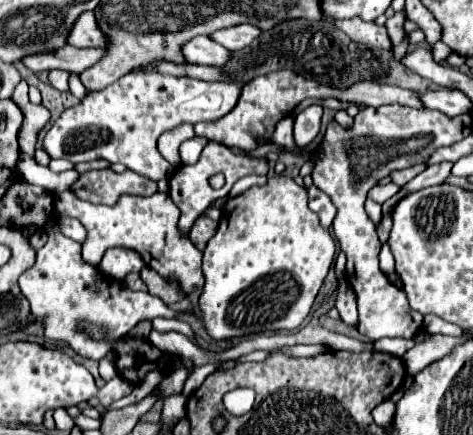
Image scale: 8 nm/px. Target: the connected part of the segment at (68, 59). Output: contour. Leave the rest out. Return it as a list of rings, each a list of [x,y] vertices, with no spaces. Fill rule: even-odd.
[[[67,44],[61,48],[61,52],[49,52],[45,56],[29,56],[29,60],[23,60],[23,64],[33,70],[53,70],[53,68],[63,68],[67,72],[83,72],[85,68],[97,64],[107,52],[103,48],[75,48]]]

